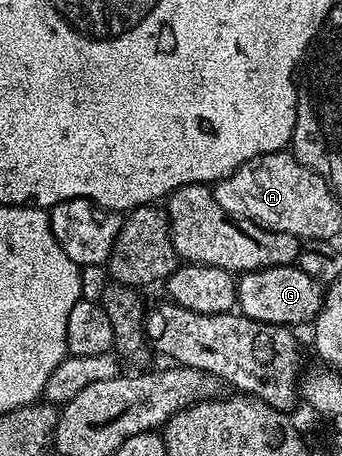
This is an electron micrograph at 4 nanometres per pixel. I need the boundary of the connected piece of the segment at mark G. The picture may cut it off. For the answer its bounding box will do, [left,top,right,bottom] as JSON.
[236,264,325,328]

